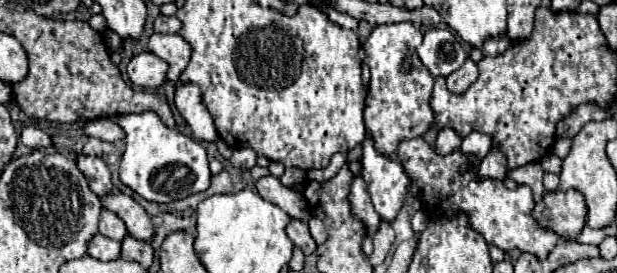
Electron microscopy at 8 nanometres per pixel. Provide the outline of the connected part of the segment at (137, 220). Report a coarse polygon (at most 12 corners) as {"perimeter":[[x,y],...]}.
{"perimeter":[[118,191],[100,197],[104,209],[126,223],[128,235],[148,241],[150,215]]}

